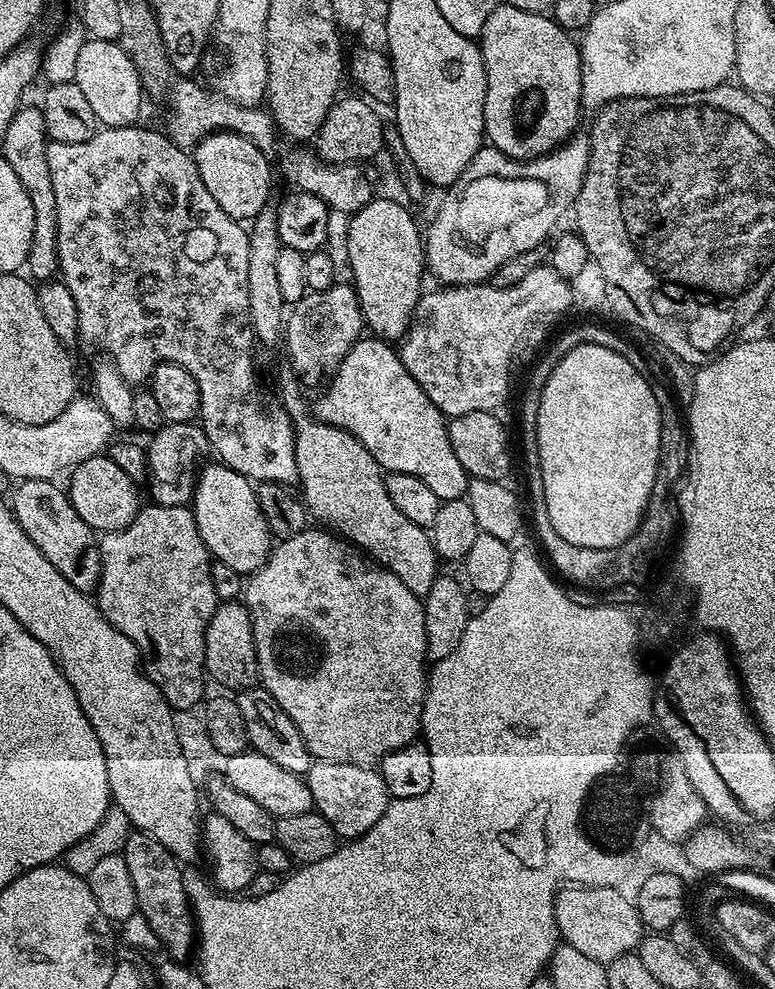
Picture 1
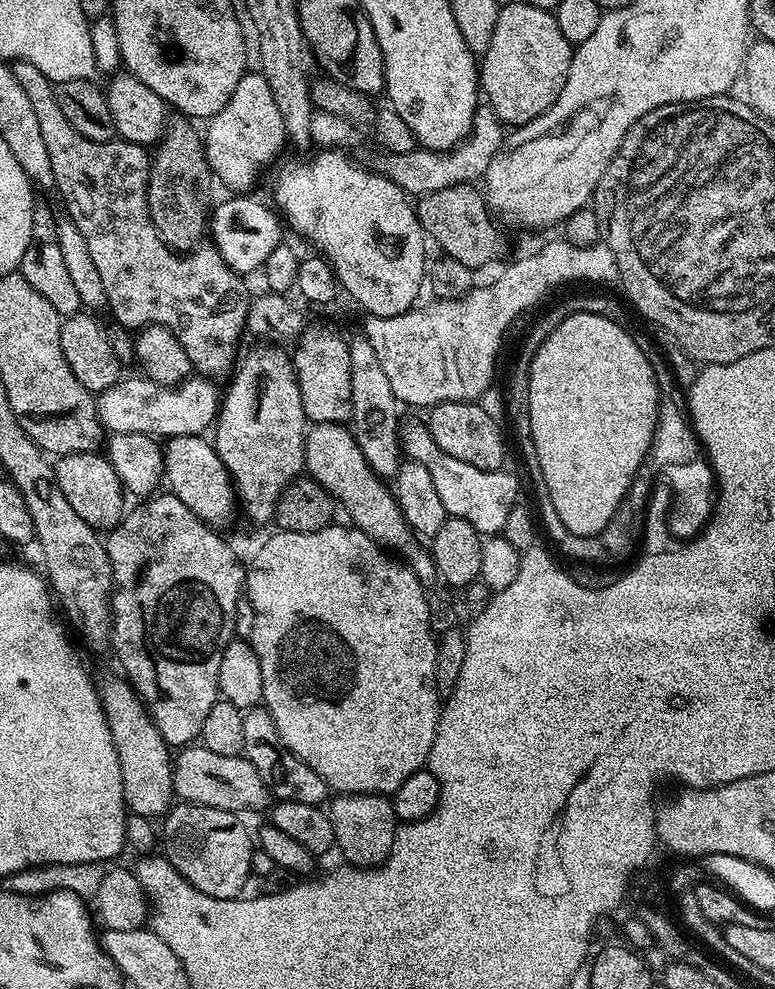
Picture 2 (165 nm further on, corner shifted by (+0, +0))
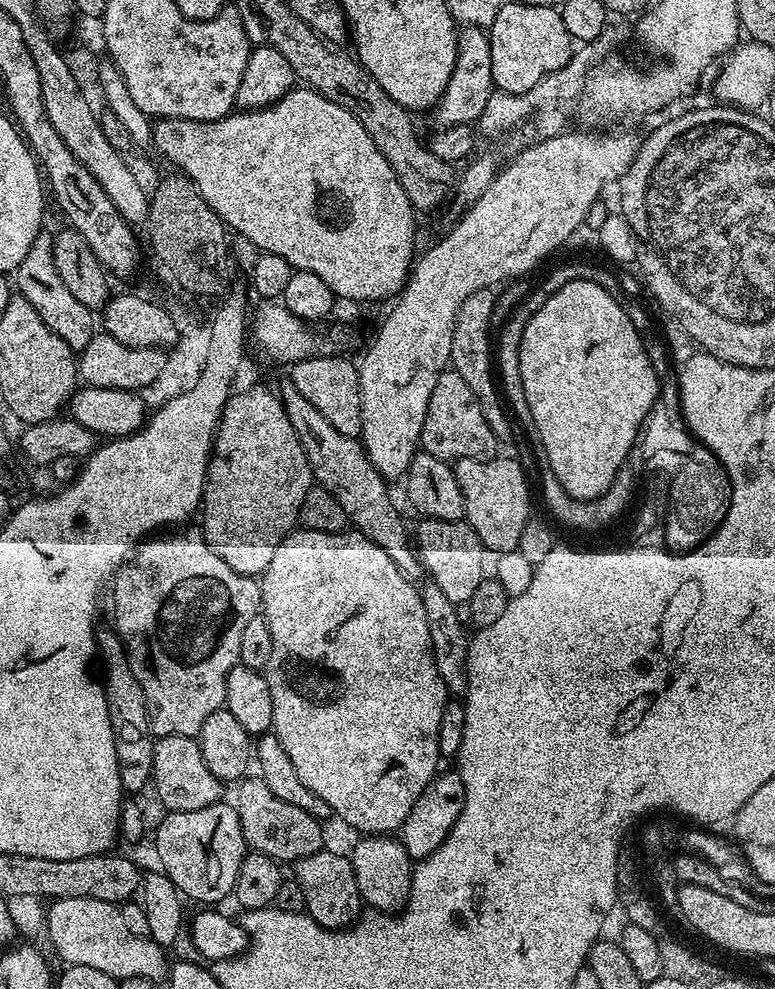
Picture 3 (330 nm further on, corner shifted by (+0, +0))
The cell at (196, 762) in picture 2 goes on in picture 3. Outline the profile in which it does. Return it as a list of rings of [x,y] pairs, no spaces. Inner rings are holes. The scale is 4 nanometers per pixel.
[[[161,736],[153,746],[153,770],[150,781],[151,787],[156,787],[156,796],[165,804],[168,812],[189,812],[202,810],[211,804],[221,803],[225,785],[214,774],[210,774],[210,766],[202,762],[199,743],[190,736]]]

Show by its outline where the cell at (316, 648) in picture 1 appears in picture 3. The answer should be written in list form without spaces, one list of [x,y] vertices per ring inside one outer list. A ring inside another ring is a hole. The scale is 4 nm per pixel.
[[[293,530],[274,550],[274,558],[270,558],[270,566],[266,566],[263,576],[259,577],[262,602],[262,615],[270,626],[270,662],[264,667],[263,674],[270,686],[270,702],[274,702],[274,718],[271,731],[275,732],[278,742],[282,742],[282,750],[290,757],[290,763],[298,778],[302,778],[302,786],[314,790],[326,806],[330,806],[333,817],[338,821],[345,820],[360,834],[396,834],[406,822],[406,814],[410,814],[410,806],[418,802],[418,794],[426,790],[426,786],[437,775],[442,757],[439,752],[439,727],[442,724],[443,708],[447,706],[450,695],[443,684],[435,666],[432,653],[430,629],[426,624],[426,615],[420,597],[420,588],[408,581],[398,570],[398,566],[390,560],[382,547],[360,535],[356,530],[343,532],[309,532]]]

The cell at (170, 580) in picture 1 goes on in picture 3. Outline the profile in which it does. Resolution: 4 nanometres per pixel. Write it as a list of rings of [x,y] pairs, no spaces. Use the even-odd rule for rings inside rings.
[[[199,531],[180,532],[177,536],[168,535],[172,534],[160,534],[155,538],[145,539],[137,544],[135,552],[128,557],[127,562],[122,565],[111,581],[112,608],[116,611],[114,631],[120,636],[120,640],[124,645],[124,652],[128,658],[130,670],[134,672],[134,677],[137,678],[139,685],[142,686],[142,690],[145,691],[149,726],[153,737],[190,736],[196,738],[199,737],[202,730],[202,722],[206,722],[206,718],[210,718],[210,714],[214,714],[214,710],[224,707],[226,678],[233,666],[240,662],[238,646],[242,642],[242,630],[249,624],[250,618],[261,615],[260,603],[262,602],[262,594],[260,593],[259,579],[255,576],[238,574],[234,570],[230,570],[230,566],[226,566],[226,562],[222,562],[222,558],[218,558],[218,554],[214,554],[214,550],[210,550],[210,546],[204,541],[203,535]]]

